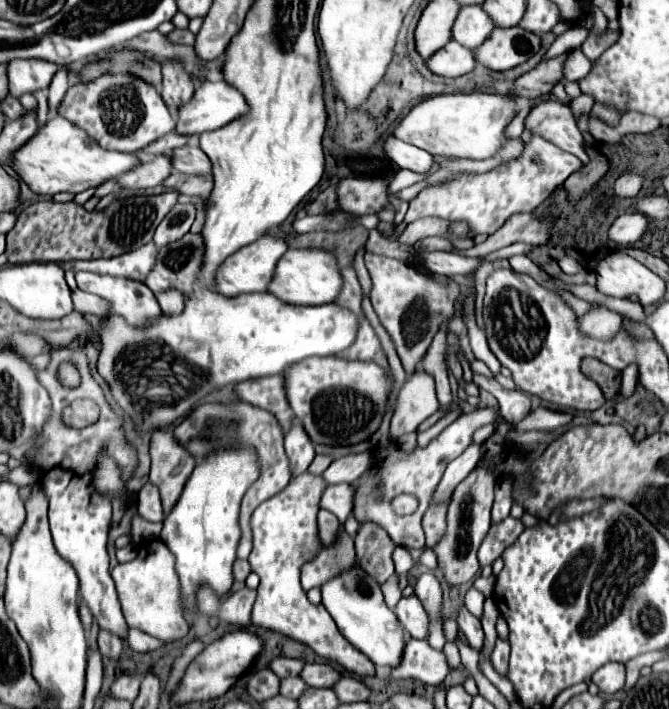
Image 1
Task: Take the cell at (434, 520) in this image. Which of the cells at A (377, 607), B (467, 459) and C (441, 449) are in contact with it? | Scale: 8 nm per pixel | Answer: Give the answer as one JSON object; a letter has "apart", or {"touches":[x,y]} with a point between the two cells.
{"A":"apart","B":{"touches":[440,500]},"C":{"touches":[422,526]}}

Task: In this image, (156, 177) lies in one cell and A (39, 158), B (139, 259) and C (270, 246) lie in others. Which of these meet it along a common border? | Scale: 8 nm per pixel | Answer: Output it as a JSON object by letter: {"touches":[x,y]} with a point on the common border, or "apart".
{"A":{"touches":[128,171]},"B":"apart","C":"apart"}

